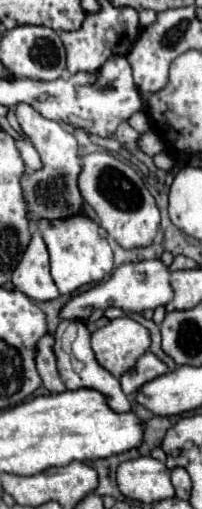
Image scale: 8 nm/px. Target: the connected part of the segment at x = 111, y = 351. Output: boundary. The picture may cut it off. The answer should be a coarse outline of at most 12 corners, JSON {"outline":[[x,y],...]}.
{"outline":[[130,317],[92,333],[96,361],[120,377],[150,347]]}

